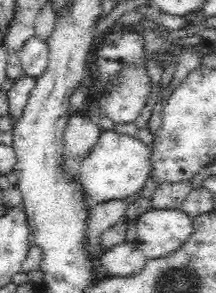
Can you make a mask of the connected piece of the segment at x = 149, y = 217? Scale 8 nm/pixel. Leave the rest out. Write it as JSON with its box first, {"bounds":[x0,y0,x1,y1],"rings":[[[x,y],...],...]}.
{"bounds":[134,208,192,259],"rings":[[[180,208],[148,209],[136,220],[134,243],[148,259],[166,256],[176,250],[192,232],[192,218]]]}

